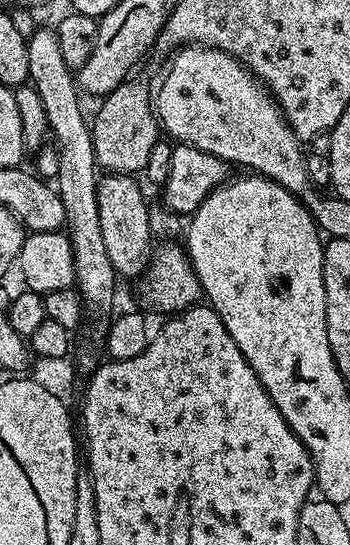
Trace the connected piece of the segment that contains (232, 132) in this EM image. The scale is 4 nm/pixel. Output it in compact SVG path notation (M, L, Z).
M184 46L181 47L181 49L179 49L171 58L174 59L167 64L166 75L163 76L162 83L159 84L158 90L156 86L156 93L152 98L152 105L157 113L161 129L165 131L165 133L167 130L167 132L171 134L169 137L173 139L175 143L184 146L195 146L196 148L200 148L200 152L208 152L212 156L216 156L228 164L234 165L235 162L238 166L247 166L245 168L247 171L253 172L264 178L270 178L286 190L292 191L292 193L302 201L303 206L318 206L318 202L322 202L326 194L323 193L319 187L314 186L313 183L310 182L308 168L306 167L307 151L304 149L303 143L299 142L298 138L292 132L292 128L286 122L286 118L283 116L280 107L278 107L278 103L275 102L273 94L271 94L270 91L254 77L251 70L247 70L238 59L232 57L228 52L217 50L211 46Z

